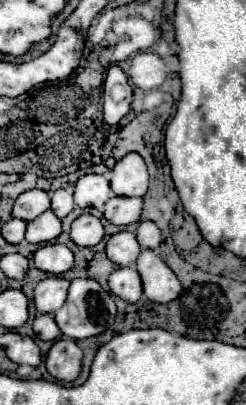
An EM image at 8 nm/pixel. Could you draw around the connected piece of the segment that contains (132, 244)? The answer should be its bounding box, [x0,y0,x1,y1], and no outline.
[105,232,141,266]

